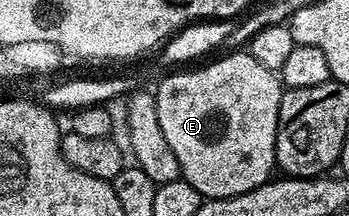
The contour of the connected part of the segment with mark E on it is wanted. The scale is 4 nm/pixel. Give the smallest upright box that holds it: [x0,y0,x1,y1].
[154,51,282,199]

